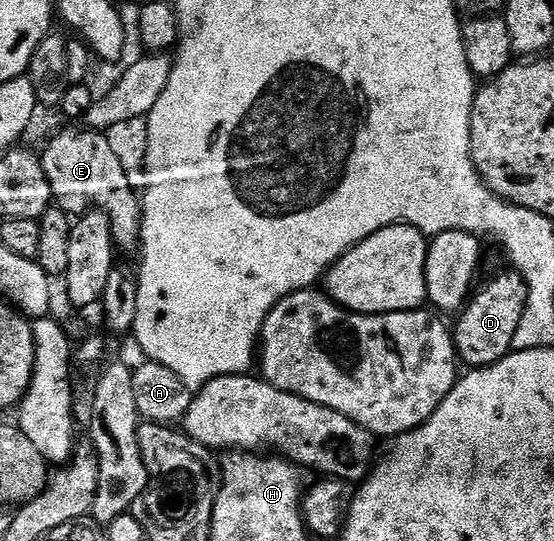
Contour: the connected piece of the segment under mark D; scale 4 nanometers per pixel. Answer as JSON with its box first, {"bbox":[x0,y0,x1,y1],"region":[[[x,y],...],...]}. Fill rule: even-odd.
{"bbox":[453,273,530,367],"region":[[[513,273],[502,274],[499,278],[492,279],[479,292],[478,299],[476,294],[473,301],[461,311],[462,319],[456,324],[453,323],[454,348],[458,352],[459,359],[467,367],[490,366],[511,353],[516,328],[520,328],[520,316],[524,316],[524,308],[530,295],[530,289],[527,288],[521,273]]]}

